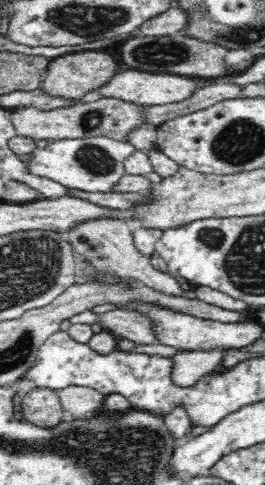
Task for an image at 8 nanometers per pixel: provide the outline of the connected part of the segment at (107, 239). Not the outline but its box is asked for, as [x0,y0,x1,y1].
[69,219,186,298]

